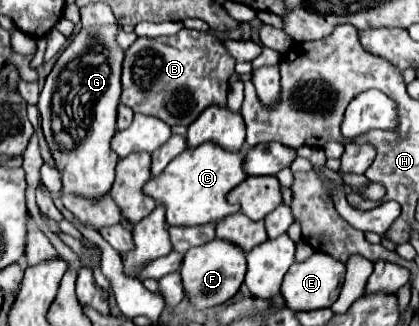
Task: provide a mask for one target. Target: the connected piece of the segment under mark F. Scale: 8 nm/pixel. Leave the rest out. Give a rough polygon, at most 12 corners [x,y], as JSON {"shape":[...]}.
{"shape":[[213,238],[189,248],[183,288],[197,310],[237,294],[245,252]]}

